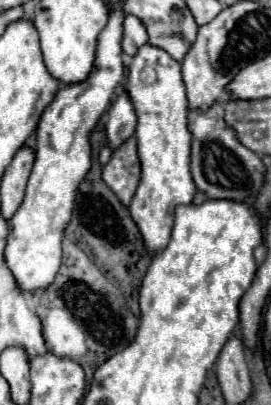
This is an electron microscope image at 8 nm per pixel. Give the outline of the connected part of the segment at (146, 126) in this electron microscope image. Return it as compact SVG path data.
M144 44L130 60L126 92L130 94L138 116L134 136L138 140L138 158L142 164L140 184L128 208L144 236L144 244L148 244L148 252L152 254L160 252L160 248L168 244L176 206L190 204L196 192L188 168L188 148L192 136L188 132L188 100L180 74L180 62L166 50Z

